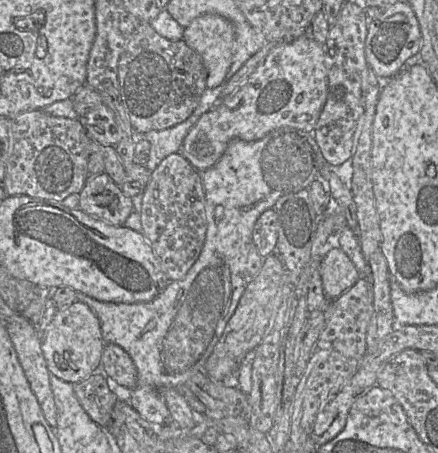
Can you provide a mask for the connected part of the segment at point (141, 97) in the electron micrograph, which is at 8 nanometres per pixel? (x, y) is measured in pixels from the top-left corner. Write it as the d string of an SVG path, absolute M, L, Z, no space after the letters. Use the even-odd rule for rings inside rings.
M139 20L139 23L134 29L134 31L132 32L124 51L121 53L119 63L118 63L120 101L127 112L129 121L132 127L134 128L134 130L139 133L146 133L153 130L162 130L162 129L170 128L185 121L196 109L196 107L200 102L203 92L207 88L206 77L207 77L207 72L200 55L196 51L194 51L191 47L189 47L183 39L178 41L168 40L162 37L161 35L159 35L152 28L152 25L150 22Z

